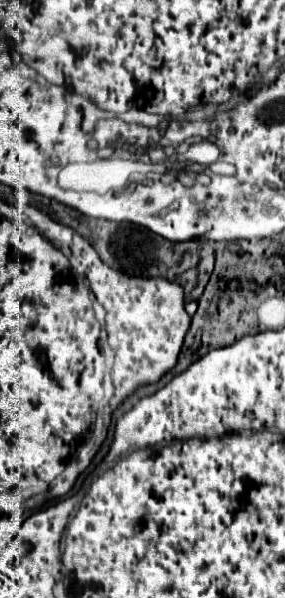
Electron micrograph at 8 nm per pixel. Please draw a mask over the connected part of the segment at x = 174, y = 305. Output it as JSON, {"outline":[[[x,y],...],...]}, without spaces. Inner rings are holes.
{"outline":[[[102,262],[102,306],[106,310],[106,330],[108,342],[116,350],[112,378],[114,396],[112,406],[106,406],[104,424],[108,428],[110,416],[130,394],[134,394],[144,384],[156,384],[166,372],[170,372],[182,350],[184,336],[190,328],[190,316],[184,310],[184,290],[182,286],[168,282],[164,278],[144,278],[126,276],[108,268]]]}

